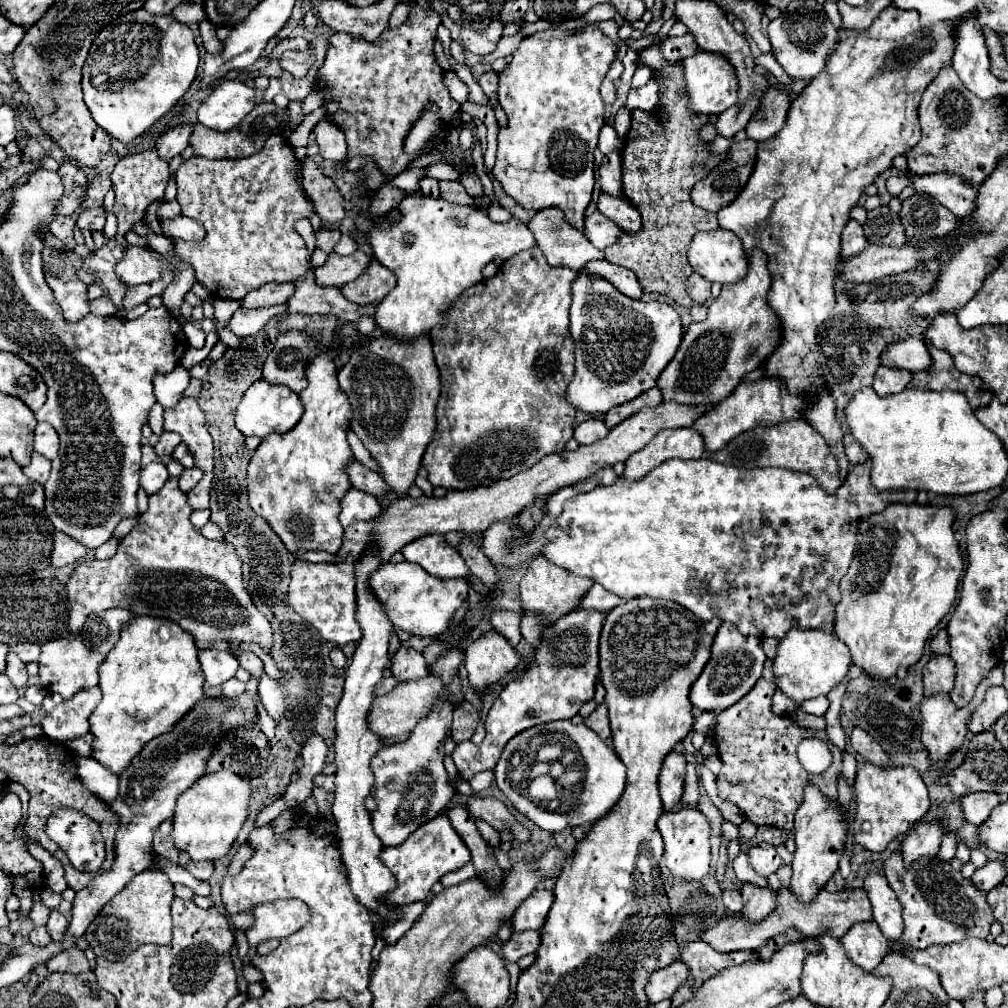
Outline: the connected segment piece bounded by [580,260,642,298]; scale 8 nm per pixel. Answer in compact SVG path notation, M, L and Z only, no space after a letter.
M590 260L590 262L586 262L586 266L580 272L604 278L606 282L610 282L618 292L622 292L628 298L640 298L642 296L636 274L632 270L622 268L622 266L610 264L608 260Z

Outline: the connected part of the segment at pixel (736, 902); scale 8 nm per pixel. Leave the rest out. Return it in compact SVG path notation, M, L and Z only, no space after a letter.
M724 890L724 906L732 912L732 914L740 914L742 912L742 898L738 890Z

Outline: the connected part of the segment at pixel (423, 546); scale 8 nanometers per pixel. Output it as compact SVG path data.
M426 534L408 542L402 548L408 562L420 564L426 572L440 578L466 578L468 566L454 546L446 542L440 534Z

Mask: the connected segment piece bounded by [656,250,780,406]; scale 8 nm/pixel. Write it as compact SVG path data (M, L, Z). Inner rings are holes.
M752 252L748 274L742 282L724 284L720 296L710 304L708 318L686 328L684 340L672 362L660 374L656 386L664 402L686 406L712 406L732 394L742 376L756 370L764 358L776 348L780 338L780 322L768 310L766 294L770 290L770 274L764 252Z

